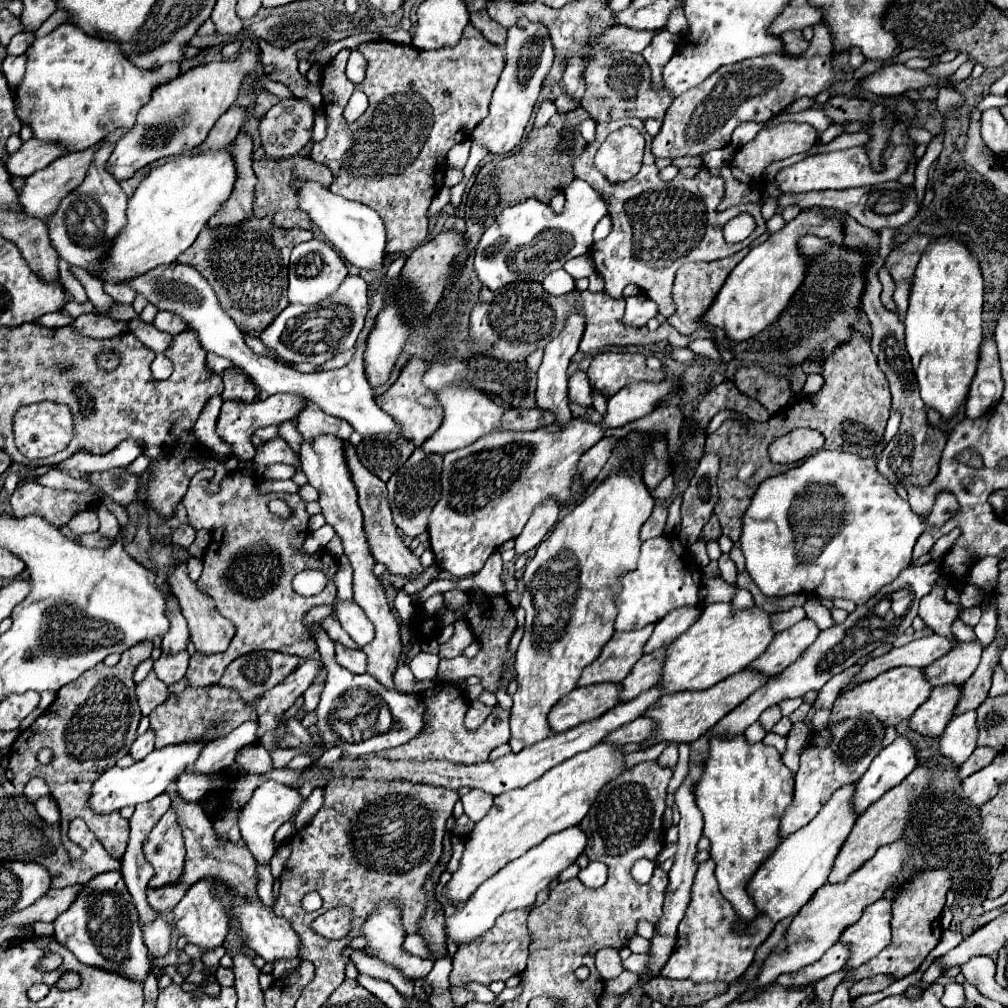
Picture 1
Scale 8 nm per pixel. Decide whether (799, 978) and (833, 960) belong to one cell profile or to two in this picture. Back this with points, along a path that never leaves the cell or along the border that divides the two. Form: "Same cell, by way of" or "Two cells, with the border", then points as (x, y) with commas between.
Same cell, by way of (817, 971)

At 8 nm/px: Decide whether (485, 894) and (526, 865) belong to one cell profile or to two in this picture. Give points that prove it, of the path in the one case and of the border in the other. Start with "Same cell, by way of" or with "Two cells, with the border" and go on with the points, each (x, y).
Same cell, by way of (505, 879)

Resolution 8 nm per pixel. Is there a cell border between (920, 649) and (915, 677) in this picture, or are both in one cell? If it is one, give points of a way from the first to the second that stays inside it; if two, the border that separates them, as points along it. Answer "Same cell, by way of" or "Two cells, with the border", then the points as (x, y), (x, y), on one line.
Two cells, with the border (852, 686), (864, 681), (871, 681), (872, 679), (878, 677), (880, 673), (884, 673), (884, 671), (889, 671), (896, 667), (912, 666), (925, 668)

